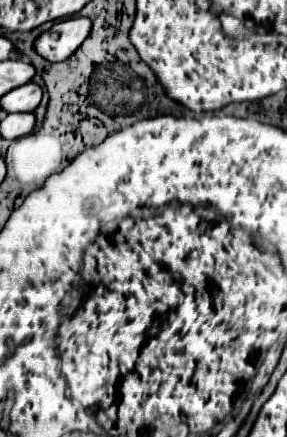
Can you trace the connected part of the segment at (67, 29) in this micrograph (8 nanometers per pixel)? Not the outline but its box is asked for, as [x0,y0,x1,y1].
[34,18,90,62]

